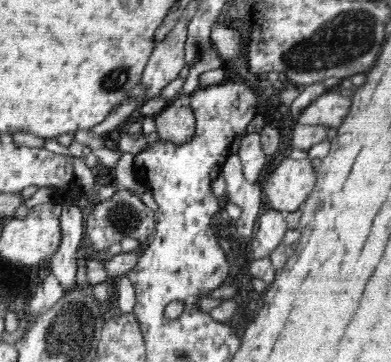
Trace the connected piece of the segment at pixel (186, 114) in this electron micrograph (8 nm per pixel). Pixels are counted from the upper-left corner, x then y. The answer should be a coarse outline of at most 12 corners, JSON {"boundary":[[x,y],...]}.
{"boundary":[[188,95],[155,116],[159,139],[186,144],[195,133]]}

